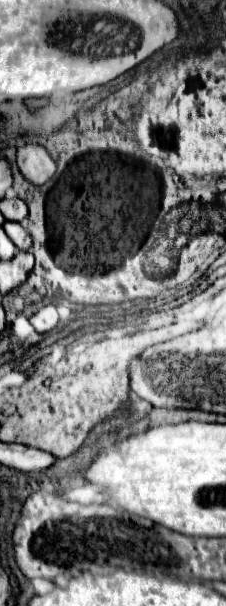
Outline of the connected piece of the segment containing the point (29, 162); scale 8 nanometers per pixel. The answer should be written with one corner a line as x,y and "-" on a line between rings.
26,143
26,145
18,147
16,155
18,155
18,167
20,167
22,175
34,185
46,183
56,171
56,165
44,145

